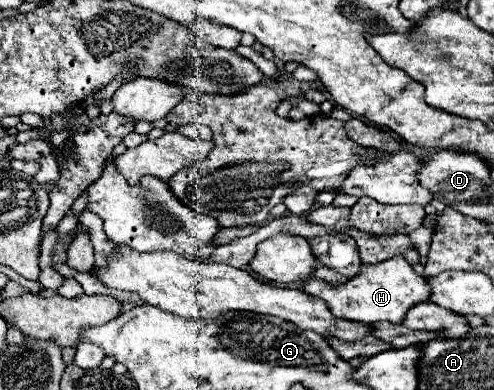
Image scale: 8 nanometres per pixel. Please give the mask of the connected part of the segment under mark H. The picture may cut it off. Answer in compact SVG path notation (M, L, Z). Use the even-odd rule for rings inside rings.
M394 256L376 266L364 264L356 278L338 286L312 278L308 284L304 284L304 290L316 298L322 298L336 318L346 318L362 324L374 324L380 320L400 324L404 320L404 314L412 306L426 302L430 298L430 284L426 282L426 278L418 276L412 270L412 266L406 262L404 256Z

